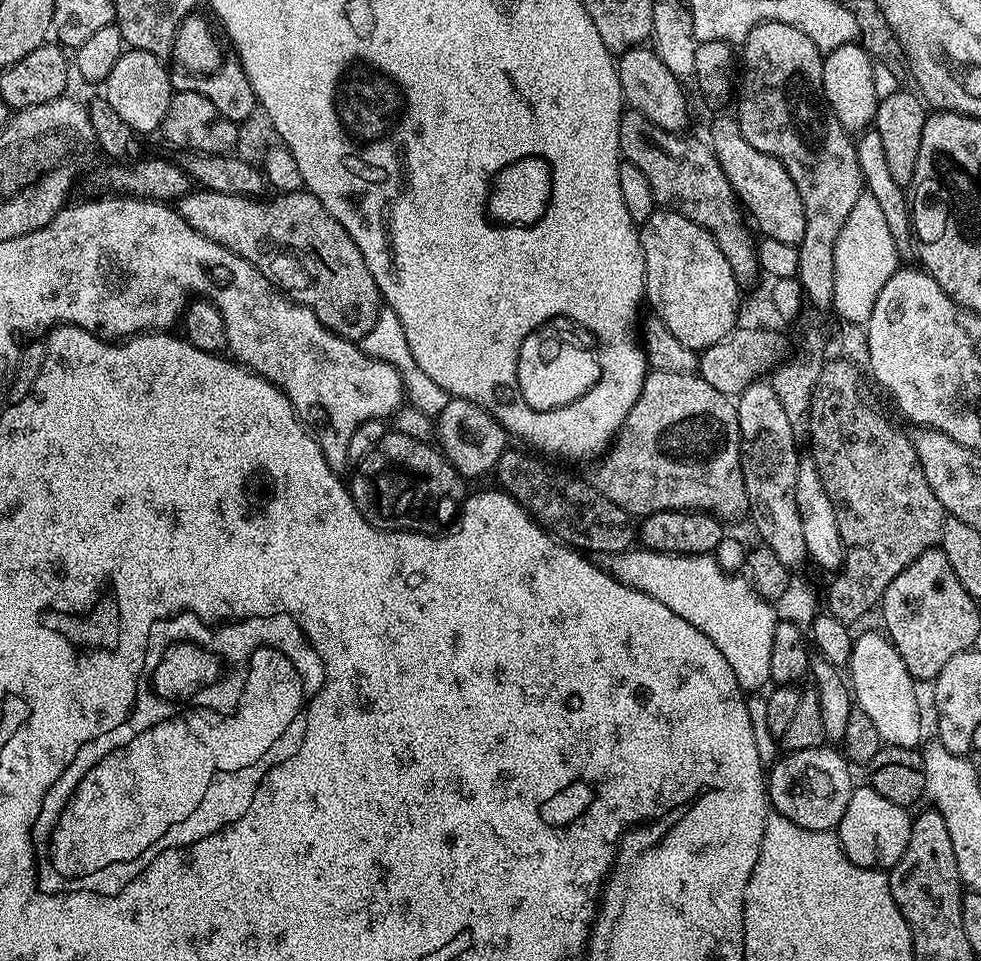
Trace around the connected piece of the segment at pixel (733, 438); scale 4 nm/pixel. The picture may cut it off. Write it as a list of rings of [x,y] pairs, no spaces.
[[[649,371],[644,378],[642,390],[638,394],[630,414],[624,420],[624,425],[621,426],[616,439],[612,441],[608,451],[603,453],[592,466],[592,476],[590,475],[592,487],[597,488],[606,498],[610,498],[610,502],[622,506],[622,510],[626,510],[634,518],[643,518],[656,511],[710,510],[719,521],[728,522],[728,520],[736,520],[740,515],[748,512],[746,482],[742,482],[742,466],[740,465],[740,431],[738,430],[736,405],[726,394],[718,394],[718,390],[714,390],[714,386],[710,386],[710,382],[706,382],[698,374]]]

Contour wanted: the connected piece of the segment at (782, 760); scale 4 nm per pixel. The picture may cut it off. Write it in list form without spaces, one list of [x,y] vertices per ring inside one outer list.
[[[832,746],[798,750],[781,755],[766,776],[766,787],[771,807],[790,822],[806,830],[831,832],[839,829],[842,814],[852,797],[854,781],[848,771],[850,765]]]

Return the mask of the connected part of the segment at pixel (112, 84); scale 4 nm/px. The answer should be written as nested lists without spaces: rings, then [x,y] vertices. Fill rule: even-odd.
[[[128,48],[114,62],[114,70],[102,81],[102,98],[114,106],[114,111],[133,132],[155,133],[160,123],[166,118],[166,106],[170,106],[173,94],[172,76],[164,69],[165,61],[146,50]]]

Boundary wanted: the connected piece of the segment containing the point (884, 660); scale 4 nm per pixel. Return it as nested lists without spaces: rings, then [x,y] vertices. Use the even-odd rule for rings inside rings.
[[[877,632],[859,633],[853,639],[851,658],[846,665],[853,699],[859,711],[869,715],[870,722],[877,727],[881,743],[895,748],[919,747],[923,738],[917,683],[891,640]]]

